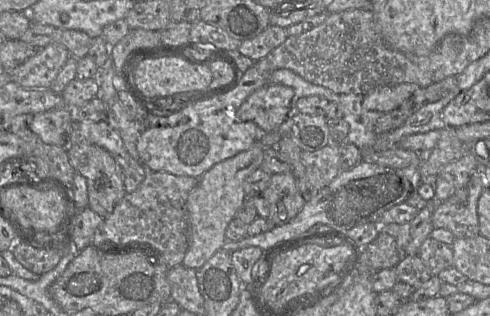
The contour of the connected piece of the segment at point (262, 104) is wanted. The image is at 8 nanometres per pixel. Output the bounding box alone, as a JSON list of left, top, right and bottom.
[236,83,293,134]

